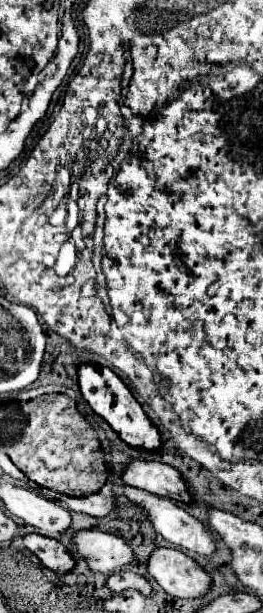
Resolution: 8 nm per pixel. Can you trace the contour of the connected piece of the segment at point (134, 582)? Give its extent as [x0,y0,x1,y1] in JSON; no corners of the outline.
[107,570,151,596]

